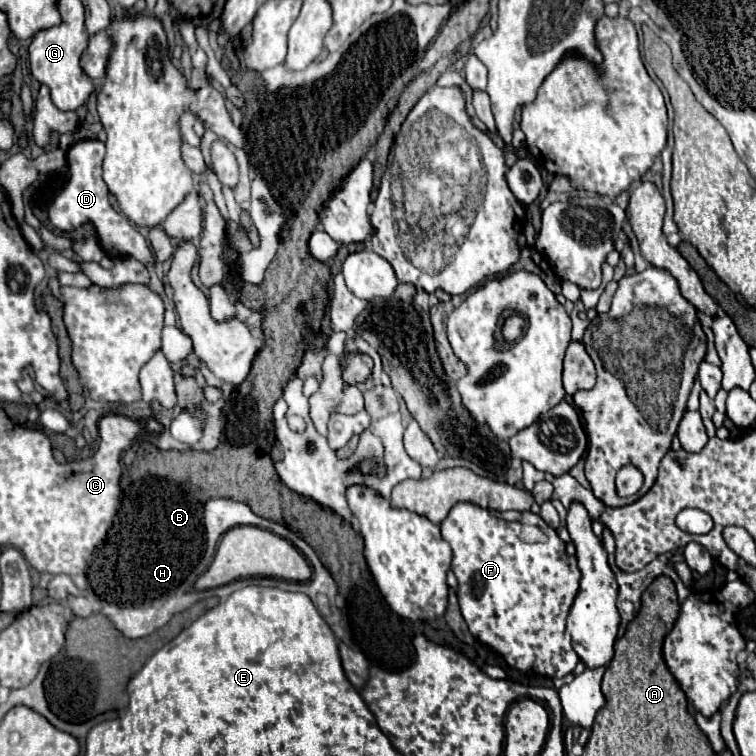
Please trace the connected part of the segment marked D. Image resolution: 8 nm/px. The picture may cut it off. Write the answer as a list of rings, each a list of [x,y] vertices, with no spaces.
[[[97,139],[79,141],[67,151],[67,163],[69,163],[71,179],[69,179],[67,187],[51,203],[49,221],[51,221],[53,227],[57,227],[61,231],[73,231],[79,225],[91,221],[95,225],[95,229],[97,229],[97,237],[101,241],[101,247],[105,249],[107,255],[111,255],[111,257],[131,255],[131,257],[139,259],[141,263],[151,263],[153,253],[149,249],[149,243],[129,223],[129,219],[125,215],[117,213],[113,209],[113,205],[109,203],[109,189],[107,189],[107,185],[105,185],[105,181],[101,177],[103,157],[105,157],[105,145]]]

